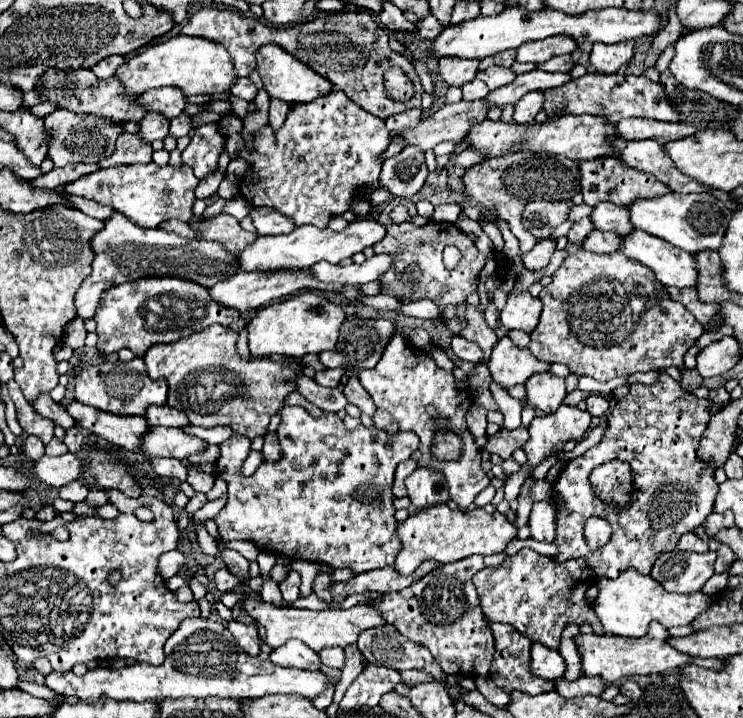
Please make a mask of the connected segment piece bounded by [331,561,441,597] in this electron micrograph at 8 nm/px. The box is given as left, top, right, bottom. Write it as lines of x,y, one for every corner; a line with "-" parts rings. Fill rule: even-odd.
425,561
413,575
403,577
395,571
395,567
385,567
385,569
377,569
377,571
367,571
365,575
357,575
345,583
333,583
331,585
331,593
333,595
343,595
349,597
353,593
367,593
367,591
379,591
379,593
391,593
391,591
401,591
409,585
413,585
415,581
423,579
427,573
431,573
433,569
437,569
441,563
433,563
433,561

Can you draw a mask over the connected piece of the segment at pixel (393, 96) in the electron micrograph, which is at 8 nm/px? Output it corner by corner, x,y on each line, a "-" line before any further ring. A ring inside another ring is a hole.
389,67
383,73
383,81
385,81
385,93
391,101
409,101
413,97
413,83
411,79
405,75
403,69
399,67

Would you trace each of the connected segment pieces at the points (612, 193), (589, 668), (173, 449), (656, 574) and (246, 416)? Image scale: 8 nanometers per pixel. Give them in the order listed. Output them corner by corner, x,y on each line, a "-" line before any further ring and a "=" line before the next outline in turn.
615,157
593,159
589,163
579,163
579,167
581,167
581,193
585,197
585,203
591,207
601,203
601,201
609,201
609,203
627,207
627,205
635,203
637,199
651,199
651,197
667,195
671,191
667,185
659,183
653,175
647,175
639,169
633,169
=
651,623
651,629
645,637
619,637
619,635
577,635
577,647
581,653
581,663
583,663
583,673
585,675
597,675
607,683
619,683
625,677
633,677
633,675
651,675
651,673
663,673
669,669
677,669
677,667
685,667
689,663
695,663
699,667
707,667
707,669
723,669
725,659
723,657
713,657
713,659
703,659
703,657
691,657
685,655
681,651
677,651
675,647
669,645
671,635
667,633
667,629
661,623
=
151,427
149,435
145,435
145,455
147,457
177,457
187,459
189,455
203,453
207,449
207,441
193,437
181,429
171,427
=
673,549
663,553
653,569
651,577
661,583
667,591
673,593
693,593
703,589
707,579
715,573
713,563
717,559
715,551
705,553
685,553
681,549
=
213,325
197,335
191,335
189,339
151,347
143,359
153,379
167,379
167,405
185,411
191,425
227,425
253,441
255,437
263,437
267,433
269,419
281,411
289,393
295,391
297,373
303,369
303,359
293,359
291,363
277,363
267,357
241,359
235,347
237,337
237,331
231,327

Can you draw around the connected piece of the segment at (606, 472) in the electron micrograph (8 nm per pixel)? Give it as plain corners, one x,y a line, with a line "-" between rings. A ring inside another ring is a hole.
609,461
593,469
591,485
597,489
597,495
607,503
617,503
627,507
633,491
633,479
627,463

